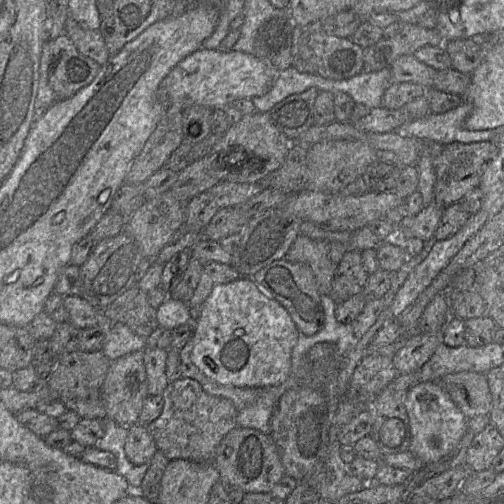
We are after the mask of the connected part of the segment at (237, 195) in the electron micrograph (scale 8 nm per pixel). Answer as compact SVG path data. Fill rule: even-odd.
M221 181L207 192L211 194L218 208L240 206L263 191L260 183L237 183Z

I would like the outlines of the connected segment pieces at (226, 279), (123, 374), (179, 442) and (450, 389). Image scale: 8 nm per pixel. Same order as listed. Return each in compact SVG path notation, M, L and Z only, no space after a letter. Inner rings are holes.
M217 262L204 265L199 283L188 302L191 321L198 319L203 303L215 286L230 283L240 277L241 275L231 265Z
M143 350L112 361L101 388L101 399L106 410L106 419L124 427L137 424L143 403L148 397L147 387Z
M181 377L168 386L161 395L163 409L160 416L148 425L145 425L154 439L157 449L169 460L183 459L195 463L213 463L217 448L222 439L237 427L237 415L232 401L222 397L207 394L196 380Z
M456 372L442 377L439 384L467 420L489 415L492 397L485 374Z

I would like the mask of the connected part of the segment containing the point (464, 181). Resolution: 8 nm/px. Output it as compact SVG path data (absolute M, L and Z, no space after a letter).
M489 141L463 144L454 142L443 147L442 153L433 158L436 173L433 201L445 208L459 203L471 190L479 187L485 164L498 154L498 148Z

